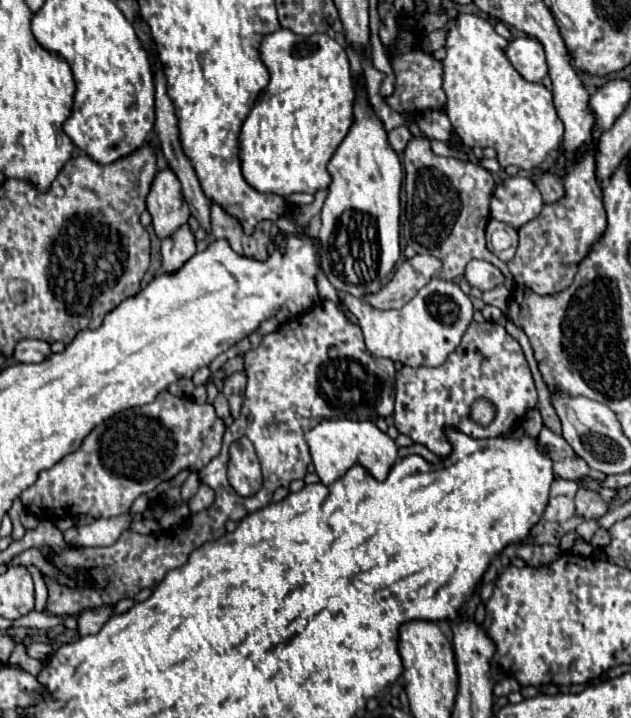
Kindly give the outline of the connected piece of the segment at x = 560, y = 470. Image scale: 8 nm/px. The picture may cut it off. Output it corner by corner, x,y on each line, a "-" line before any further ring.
543,428
539,434
539,448
551,458
553,472
565,480
577,480
581,476
590,476
596,480
604,480
606,475
591,470
583,458
579,458
573,448
567,444
563,436
553,434
549,428

